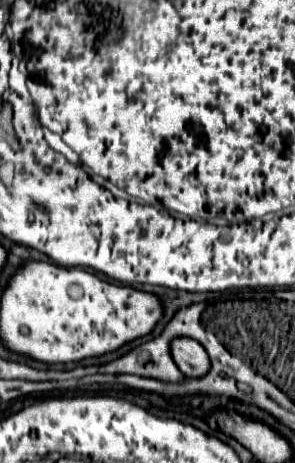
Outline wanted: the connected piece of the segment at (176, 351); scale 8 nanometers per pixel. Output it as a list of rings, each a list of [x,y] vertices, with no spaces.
[[[176,337],[170,341],[170,353],[178,369],[188,377],[200,377],[208,373],[208,355],[198,341],[188,337]]]

